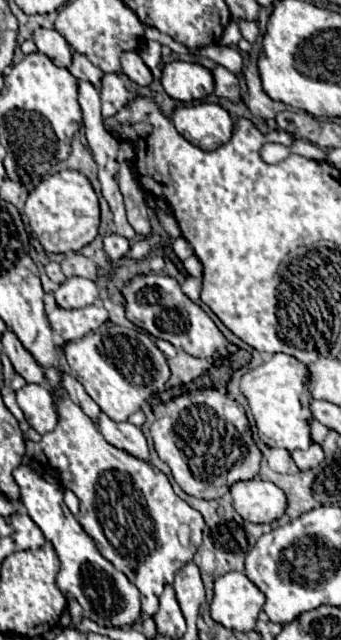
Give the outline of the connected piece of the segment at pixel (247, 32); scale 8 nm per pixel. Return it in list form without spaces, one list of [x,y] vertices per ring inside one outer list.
[[[232,19],[234,23],[238,23],[238,29],[240,29],[240,33],[242,33],[242,37],[246,39],[246,41],[250,41],[250,43],[254,43],[256,41],[256,37],[258,37],[258,25],[254,23],[254,21],[246,21],[246,19]]]

